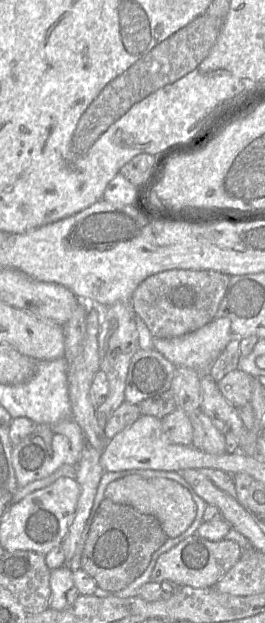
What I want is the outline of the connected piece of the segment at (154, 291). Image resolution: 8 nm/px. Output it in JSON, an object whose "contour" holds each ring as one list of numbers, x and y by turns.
{"contour":[[172,269,142,281,132,295,132,311,138,315,155,338,173,338,193,332,213,319,226,294,230,276,213,270]]}

